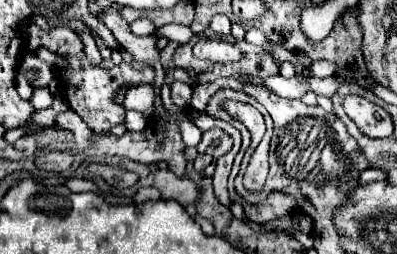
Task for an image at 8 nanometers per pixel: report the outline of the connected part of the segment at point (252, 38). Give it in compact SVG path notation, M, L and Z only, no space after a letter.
M254 28L250 29L244 37L244 40L248 43L252 43L254 45L260 46L264 48L264 50L269 54L269 48L272 47L272 43L269 39L267 39L259 30Z

